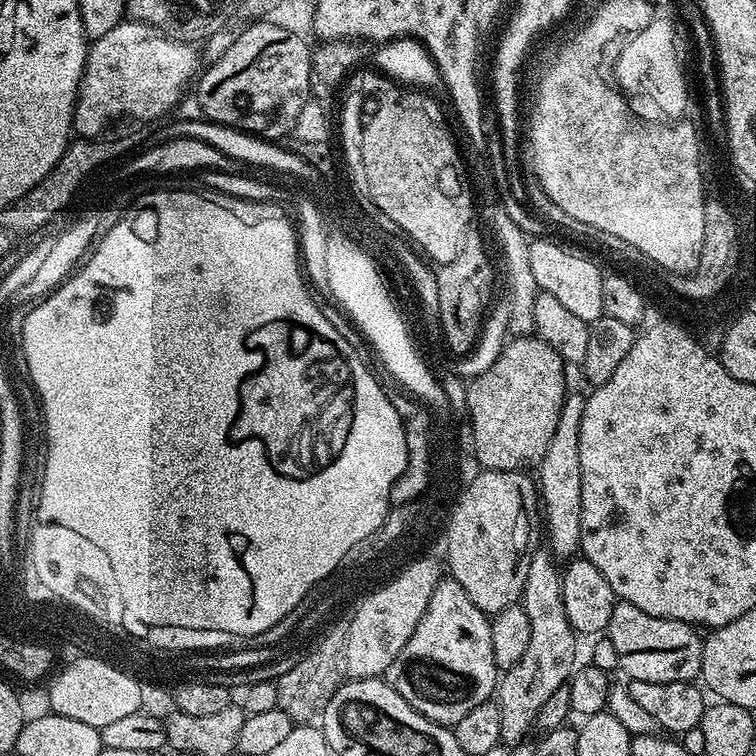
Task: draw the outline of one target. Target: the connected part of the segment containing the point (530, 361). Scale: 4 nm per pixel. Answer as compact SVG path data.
M517 336L509 339L497 361L480 376L467 381L468 415L472 425L473 453L481 469L489 472L523 472L535 469L546 458L546 449L558 430L558 418L562 414L564 397L570 388L564 381L566 361L554 346L539 336Z

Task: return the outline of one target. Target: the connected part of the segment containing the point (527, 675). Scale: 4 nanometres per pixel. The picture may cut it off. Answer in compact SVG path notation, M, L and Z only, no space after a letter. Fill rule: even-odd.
M533 551L528 562L526 586L522 597L522 607L530 622L530 646L522 654L522 662L507 669L499 677L494 702L498 706L498 718L502 722L502 741L508 746L525 743L528 731L536 728L538 710L546 703L546 698L554 690L567 685L576 660L577 633L573 632L566 618L566 606L562 602L562 586L557 561L551 551ZM573 663L573 664L572 664Z

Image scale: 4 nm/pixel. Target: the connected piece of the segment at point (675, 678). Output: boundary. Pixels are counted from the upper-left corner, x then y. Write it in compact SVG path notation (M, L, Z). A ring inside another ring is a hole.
M618 602L610 614L606 638L614 642L618 650L619 671L625 672L628 680L642 682L689 682L700 676L702 662L702 636L693 625L683 624L670 618L654 618L638 606Z

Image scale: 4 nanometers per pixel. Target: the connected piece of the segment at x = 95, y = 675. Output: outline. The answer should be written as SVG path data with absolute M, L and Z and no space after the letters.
M83 660L75 665L64 664L61 672L51 677L52 685L48 688L48 704L57 716L75 718L77 722L86 722L86 726L101 728L109 722L115 722L129 714L141 711L146 700L146 694L137 692L136 684L128 680L128 677L120 676L119 672L113 672L108 665L96 663L95 660Z

